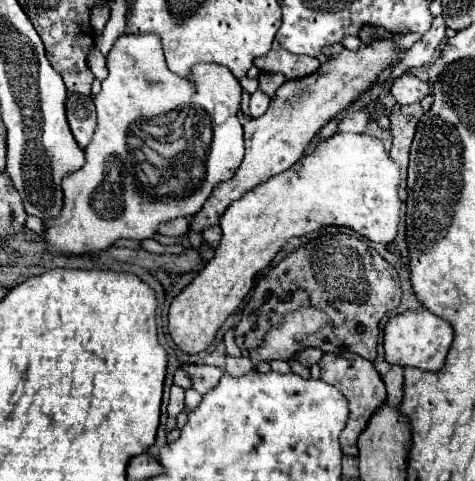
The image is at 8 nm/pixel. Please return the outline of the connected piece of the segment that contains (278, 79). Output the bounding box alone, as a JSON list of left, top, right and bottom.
[259,72,285,99]

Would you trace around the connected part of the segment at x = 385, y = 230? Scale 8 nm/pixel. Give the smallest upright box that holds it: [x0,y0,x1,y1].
[169,132,399,354]

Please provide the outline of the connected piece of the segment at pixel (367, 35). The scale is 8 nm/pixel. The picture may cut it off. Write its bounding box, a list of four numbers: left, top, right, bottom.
[359,26,392,44]

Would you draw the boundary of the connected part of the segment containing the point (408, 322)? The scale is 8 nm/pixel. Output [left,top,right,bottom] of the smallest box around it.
[383,308,453,372]

